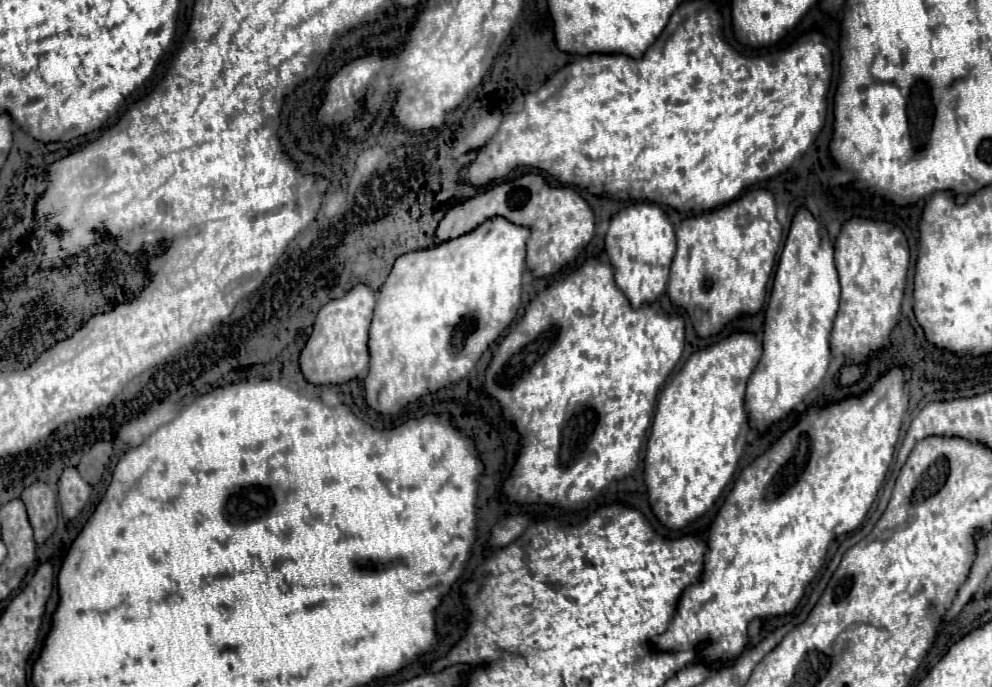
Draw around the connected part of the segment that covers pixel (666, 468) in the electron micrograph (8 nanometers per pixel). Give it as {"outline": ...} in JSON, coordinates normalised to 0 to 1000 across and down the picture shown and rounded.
{"outline":[[[756,486],[734,489],[712,509],[700,512],[690,536],[669,562],[663,579],[661,606],[657,614],[651,670],[649,670],[649,705],[653,716],[653,734],[663,754],[663,760],[673,771],[688,771],[704,751],[712,748],[722,725],[728,719],[730,707],[736,702],[748,649],[754,632],[754,606],[750,597],[750,568],[756,544],[760,541],[768,515],[766,498]]]}

